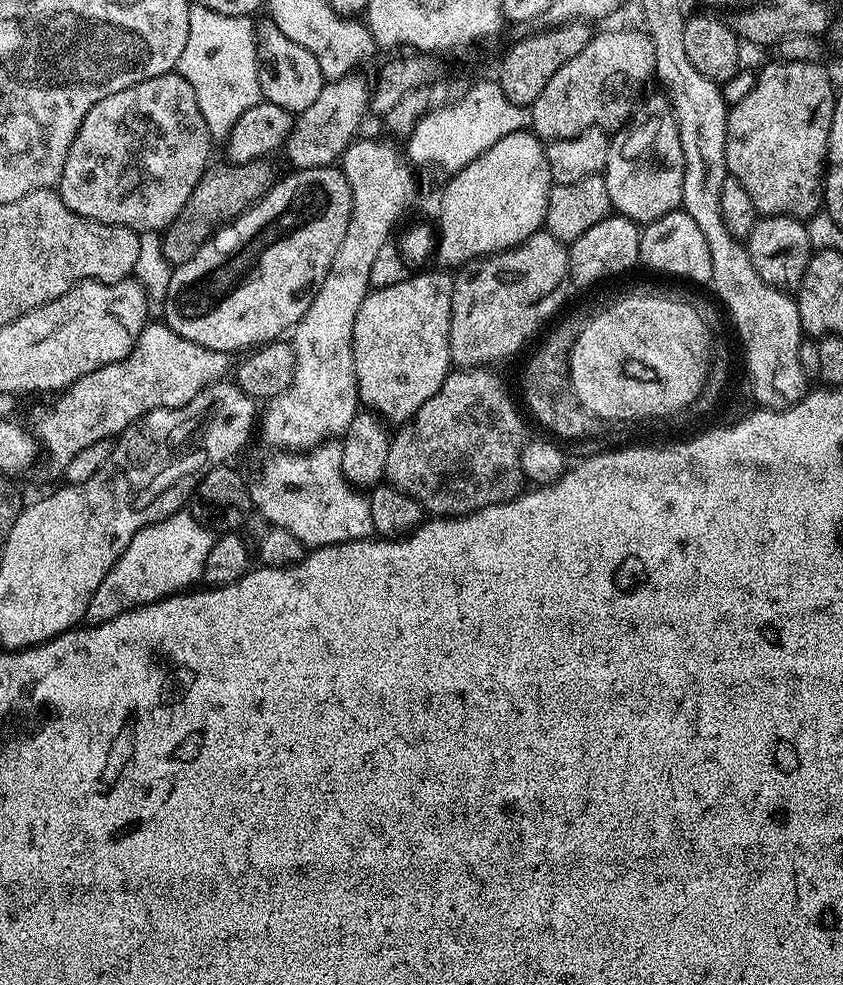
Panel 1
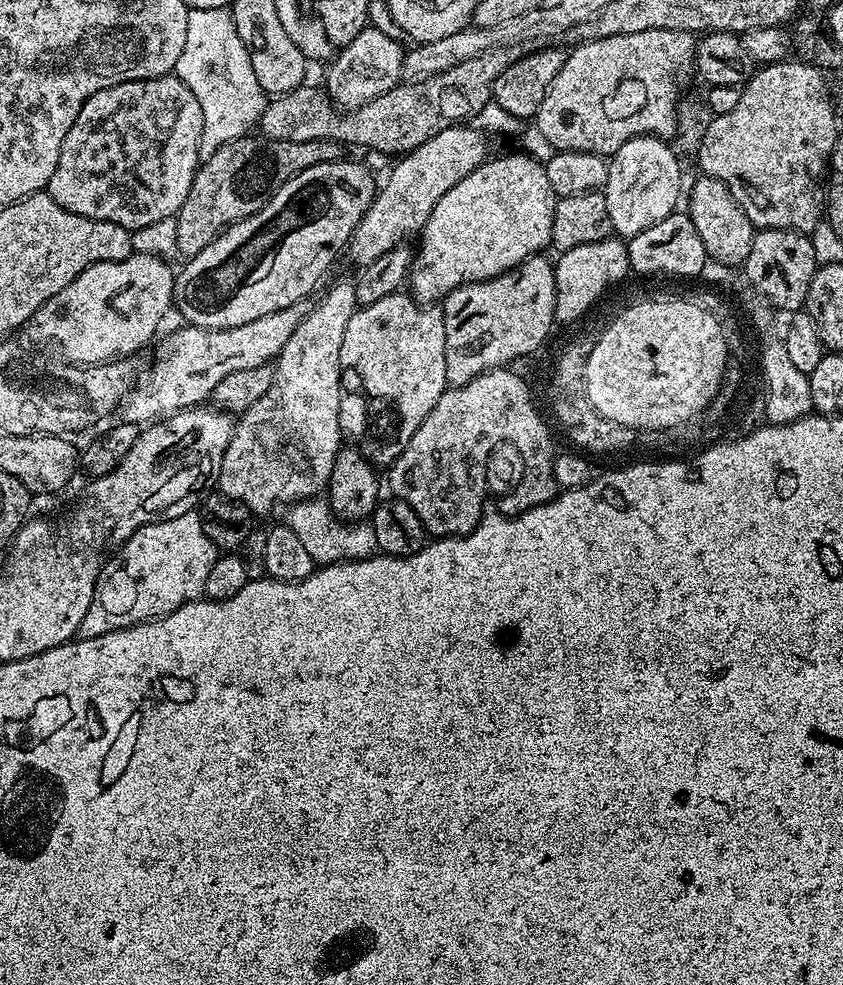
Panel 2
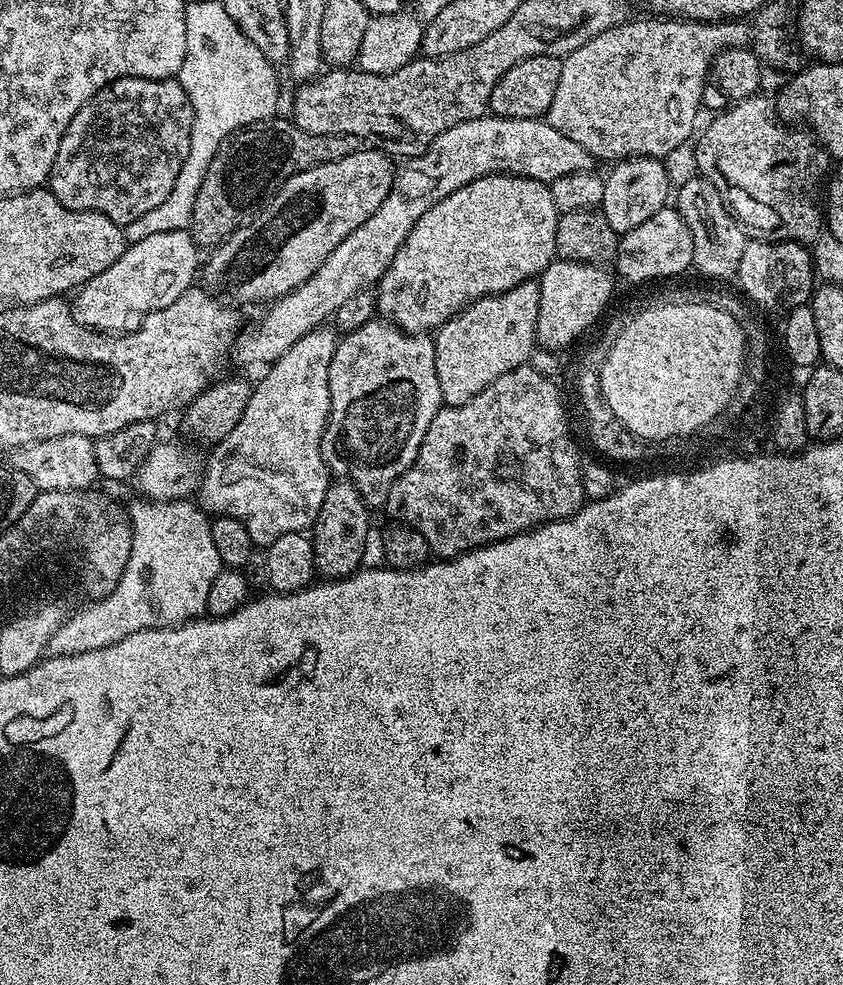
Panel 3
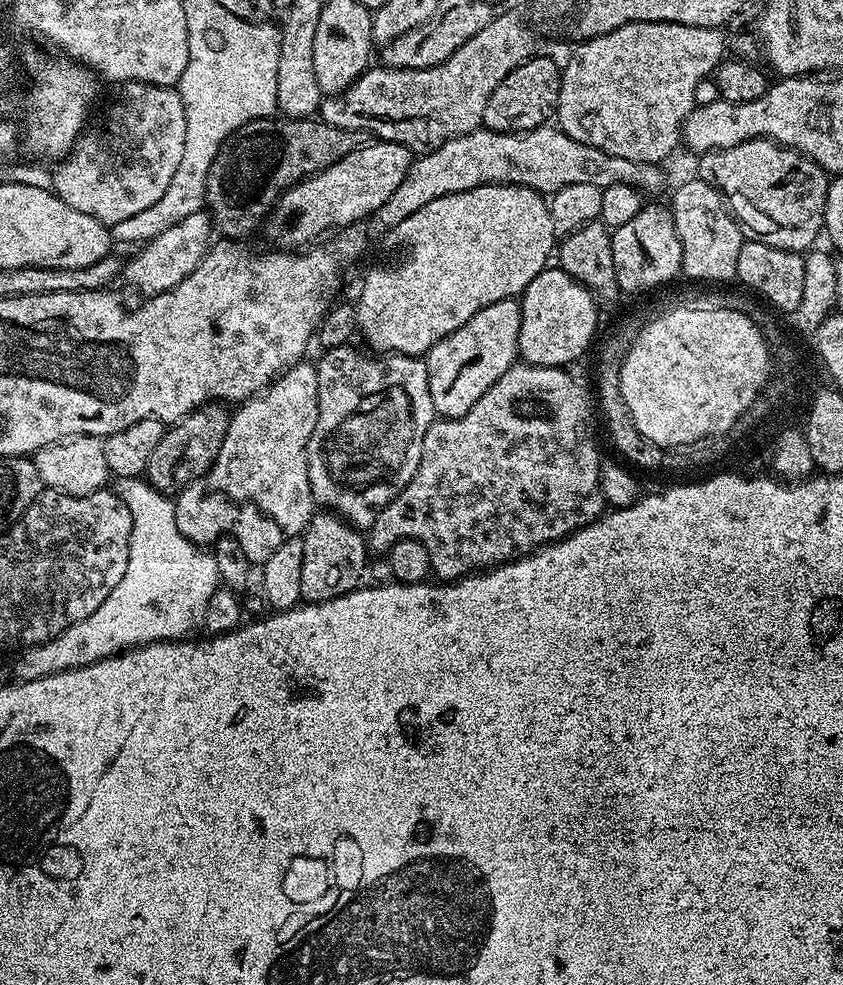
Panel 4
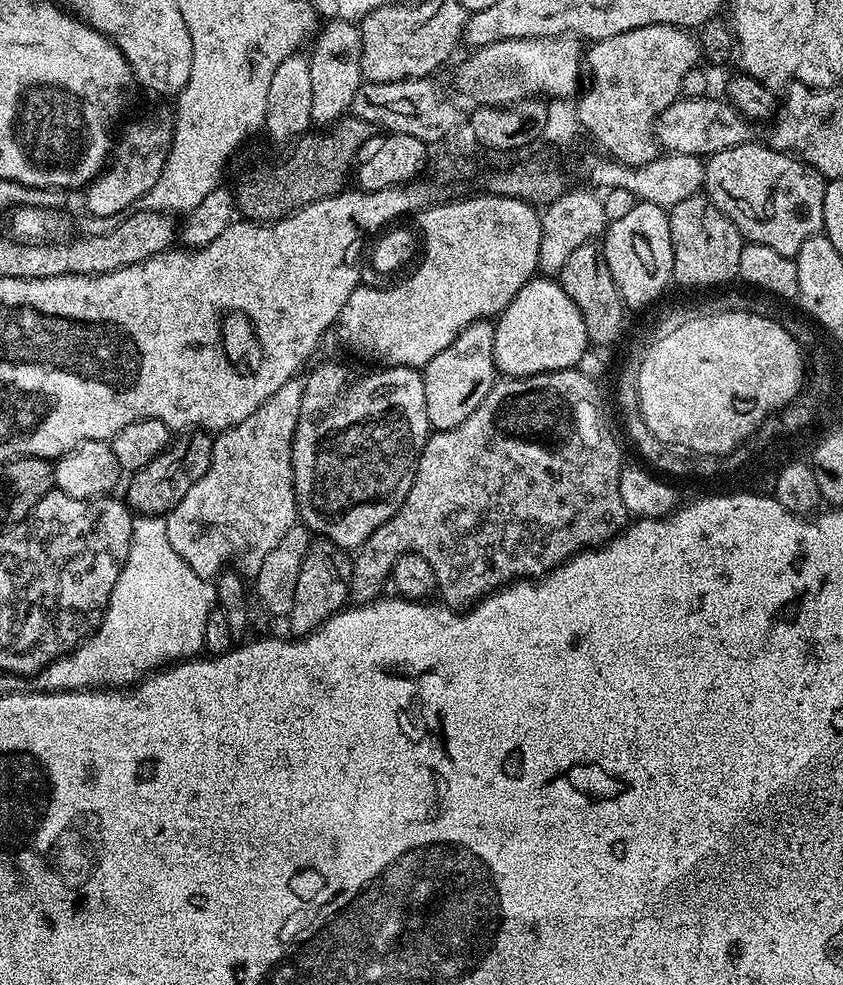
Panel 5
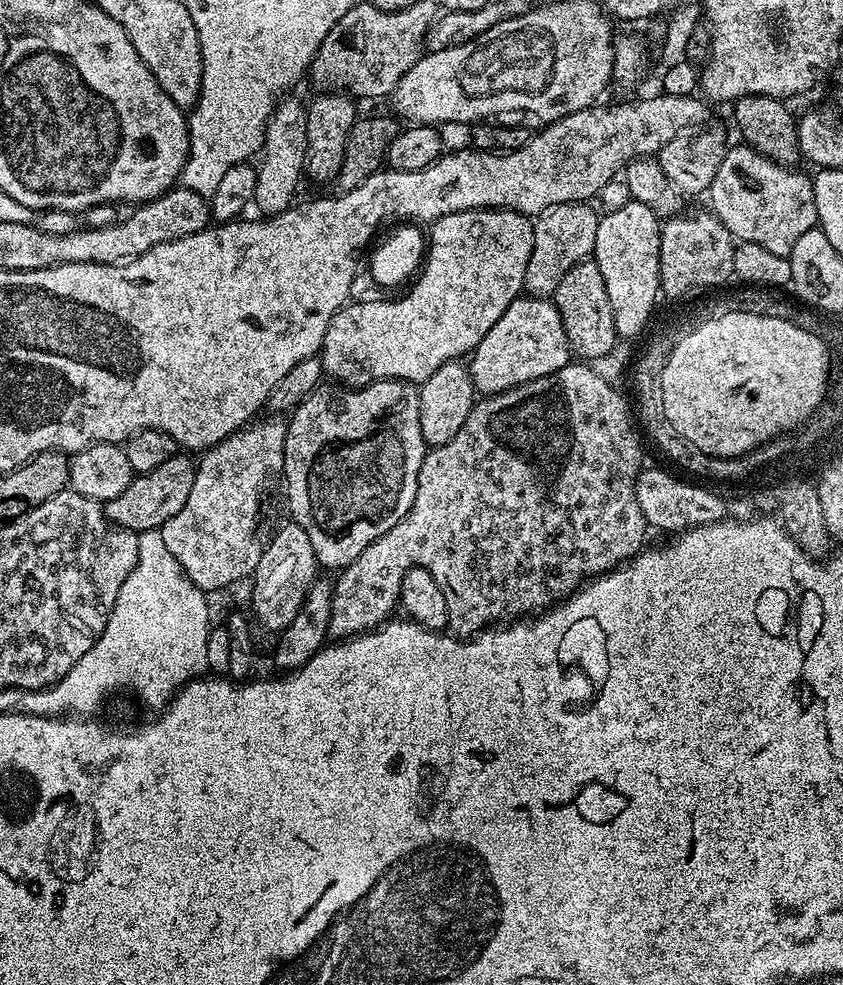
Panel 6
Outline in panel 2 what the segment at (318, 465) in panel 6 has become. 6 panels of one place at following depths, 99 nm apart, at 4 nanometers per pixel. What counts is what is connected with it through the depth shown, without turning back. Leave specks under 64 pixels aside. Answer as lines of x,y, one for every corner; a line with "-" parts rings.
403,291
392,292
386,298
378,298
378,302
357,307
356,313
346,322
346,335
342,338
342,354
340,355
340,435
345,441
351,442
354,447
374,466
391,466
398,454
406,450
406,442
414,438
414,430
422,426
426,414
434,410
434,402
449,387
446,378
446,326
444,325
444,309
436,304
422,304
413,300
411,295

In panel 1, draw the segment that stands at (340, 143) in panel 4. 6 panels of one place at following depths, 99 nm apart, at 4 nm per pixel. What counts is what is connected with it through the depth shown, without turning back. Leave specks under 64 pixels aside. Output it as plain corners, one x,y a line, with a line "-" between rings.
267,159
251,160
245,164
223,163
213,163
207,168
198,186
194,186
194,194
190,194
186,206
182,206
178,218
163,229
162,250
173,266
190,262
190,258
194,258
194,254
217,229
257,204
278,179
278,173
268,165

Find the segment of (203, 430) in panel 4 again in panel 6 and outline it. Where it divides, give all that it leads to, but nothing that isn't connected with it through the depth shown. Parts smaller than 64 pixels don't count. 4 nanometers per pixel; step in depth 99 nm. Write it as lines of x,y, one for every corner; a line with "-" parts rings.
178,454
154,470
133,475
130,486
126,486
118,498
103,501
106,518
120,528
128,528
137,534
157,531
170,522
170,518
174,518
174,514
186,506
186,498
190,498
190,486
194,486
197,461
188,456
191,455

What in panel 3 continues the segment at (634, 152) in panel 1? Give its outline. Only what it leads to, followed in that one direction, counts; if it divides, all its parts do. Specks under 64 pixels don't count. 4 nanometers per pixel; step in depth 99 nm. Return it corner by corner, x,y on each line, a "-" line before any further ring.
630,156
627,160
618,160
611,165
612,176
604,176
604,193
599,211
604,213
606,222
614,226
618,234
634,230
634,226
642,226
646,218
658,214
669,203
668,172
664,169
665,161
654,156

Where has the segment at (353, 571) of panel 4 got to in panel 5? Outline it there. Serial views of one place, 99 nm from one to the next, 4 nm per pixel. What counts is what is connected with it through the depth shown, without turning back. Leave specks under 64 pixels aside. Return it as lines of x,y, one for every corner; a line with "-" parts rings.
316,538
309,543
308,552
302,558
302,570
298,570
298,586
294,586
294,606
290,606
286,623
293,637
308,636
318,630
327,620
341,611
349,603
352,590
352,561
353,557
334,542
323,538

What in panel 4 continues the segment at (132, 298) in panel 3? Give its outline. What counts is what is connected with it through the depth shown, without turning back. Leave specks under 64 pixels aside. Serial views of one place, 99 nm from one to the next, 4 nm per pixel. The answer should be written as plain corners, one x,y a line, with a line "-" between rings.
201,210
190,214
190,218
182,218
178,226
170,226
170,230
162,230
153,240
147,241
139,249
140,252
132,261
122,268
122,280
132,288
141,292
141,297
151,298
168,292
182,278
186,278
204,260
214,240
214,220
207,211

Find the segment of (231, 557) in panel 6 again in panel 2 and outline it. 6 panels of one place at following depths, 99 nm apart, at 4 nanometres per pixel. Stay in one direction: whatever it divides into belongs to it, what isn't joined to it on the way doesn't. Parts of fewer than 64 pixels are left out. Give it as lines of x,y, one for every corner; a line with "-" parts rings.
351,279
340,280
337,284
330,285
328,293
313,308
309,307
307,309
303,322
296,327
294,334
290,334
290,342
286,342
286,346
276,357
274,361
276,373
274,374
274,382
270,382
270,390
266,390
266,394
262,394
262,398
258,398
258,402
254,402
254,406
250,406
250,410
239,413
232,429
232,437
226,446
224,457
220,463
218,484
220,480
221,489
219,491
227,499
236,501
237,504
243,504
252,514
268,512
271,508
278,507
279,504
287,506
298,500
311,500
319,497
327,489
330,470
334,470
334,458
342,447
342,437
340,435
340,355
342,354
342,338
346,335
346,322
350,322
350,318
356,313
357,307
356,285

